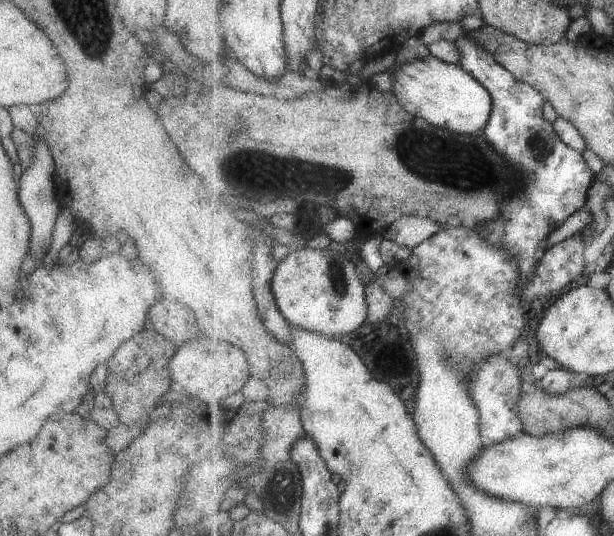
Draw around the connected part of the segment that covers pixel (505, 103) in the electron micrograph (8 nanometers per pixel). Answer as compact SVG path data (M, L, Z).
M462 37L455 42L461 50L461 64L465 70L469 71L481 84L484 84L493 96L493 112L489 119L489 124L485 127L483 136L487 137L489 142L493 143L495 150L500 152L513 162L513 166L521 172L519 182L517 182L517 194L507 194L505 198L501 198L501 216L493 218L491 222L487 222L479 230L479 234L485 237L485 240L493 246L505 248L509 254L513 254L519 260L521 267L521 277L519 278L519 286L517 286L517 296L522 299L525 290L529 288L529 281L532 280L533 274L537 274L537 266L547 254L549 236L568 220L577 210L581 210L588 201L588 192L597 176L592 172L592 168L588 165L587 159L581 151L575 150L560 137L554 122L549 122L543 116L543 104L546 98L534 86L527 82L523 82L507 70L493 54L489 54L489 50L485 50L480 43L473 42L469 38Z

